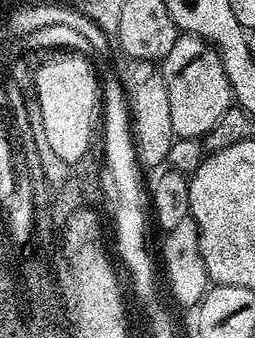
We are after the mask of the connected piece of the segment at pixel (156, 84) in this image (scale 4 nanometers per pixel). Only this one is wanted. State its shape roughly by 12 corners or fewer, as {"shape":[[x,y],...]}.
{"shape":[[158,62],[121,67],[136,161],[162,168],[176,139]]}

